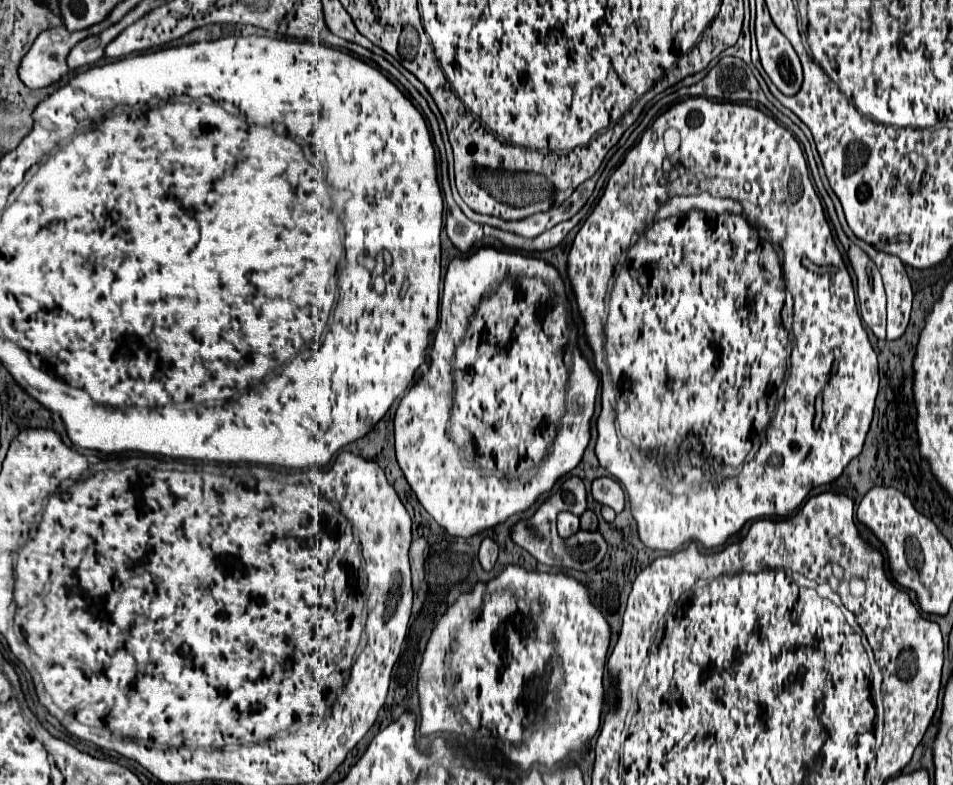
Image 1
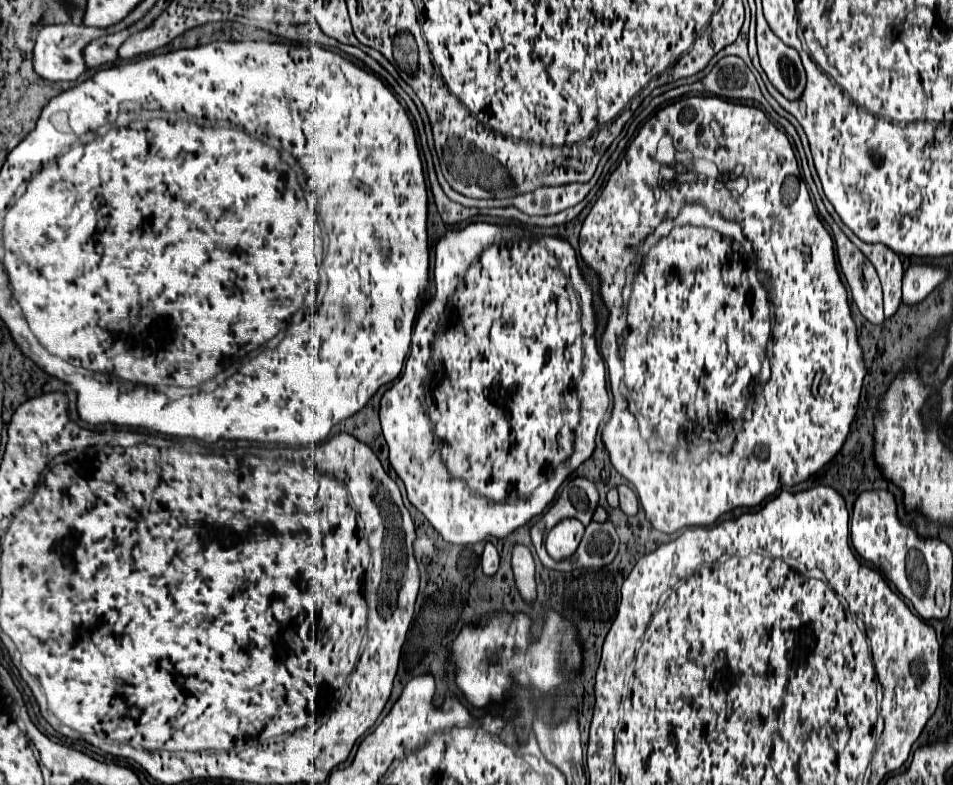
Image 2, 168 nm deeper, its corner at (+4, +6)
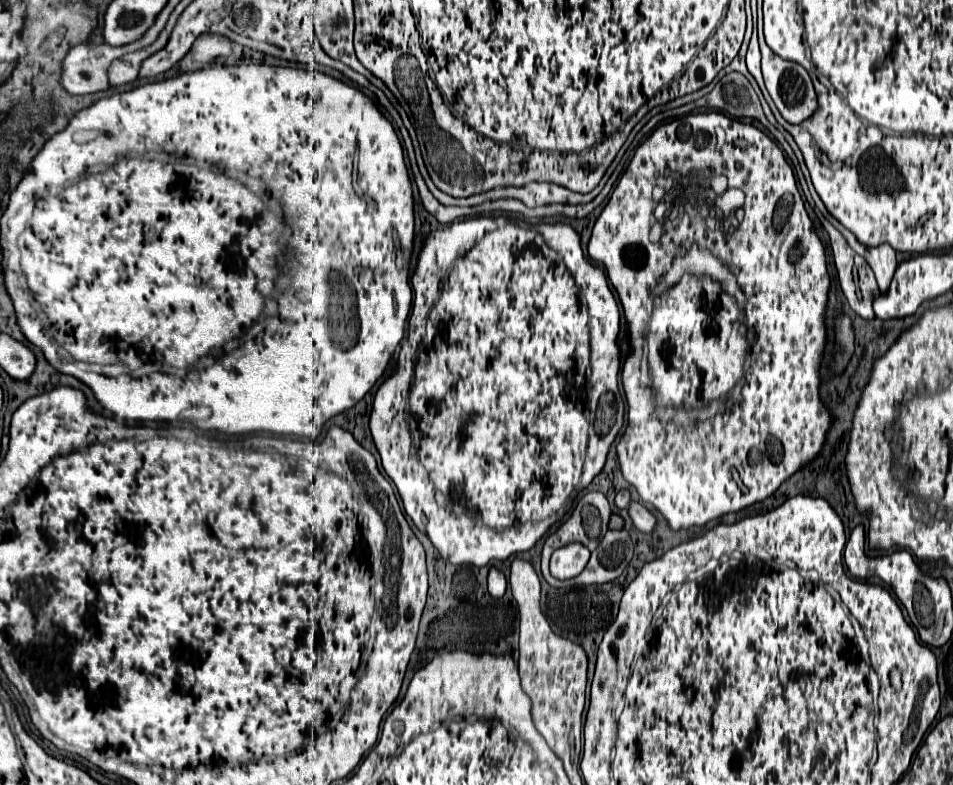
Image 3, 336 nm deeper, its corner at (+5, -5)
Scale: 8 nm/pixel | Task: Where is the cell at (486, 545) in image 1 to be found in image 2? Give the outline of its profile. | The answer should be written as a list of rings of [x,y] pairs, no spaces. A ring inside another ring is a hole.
[[[491,541],[485,543],[485,551],[483,551],[483,557],[481,557],[481,565],[483,565],[483,573],[485,575],[495,575],[497,567],[499,567],[499,553],[493,547]]]

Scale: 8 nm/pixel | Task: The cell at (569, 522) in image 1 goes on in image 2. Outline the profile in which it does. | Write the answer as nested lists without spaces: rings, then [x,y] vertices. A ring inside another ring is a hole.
[[[563,519],[561,523],[557,523],[557,527],[553,527],[553,531],[549,531],[547,539],[545,539],[545,547],[547,553],[553,559],[565,559],[569,555],[575,553],[581,535],[583,535],[583,523],[577,519]]]

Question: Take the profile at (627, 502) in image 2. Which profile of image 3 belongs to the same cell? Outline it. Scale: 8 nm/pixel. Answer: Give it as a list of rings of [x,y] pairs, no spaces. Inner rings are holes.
[[[630,502],[630,518],[634,522],[634,526],[640,530],[640,532],[654,532],[656,528],[656,516],[644,506],[644,504],[638,504],[638,502]]]

